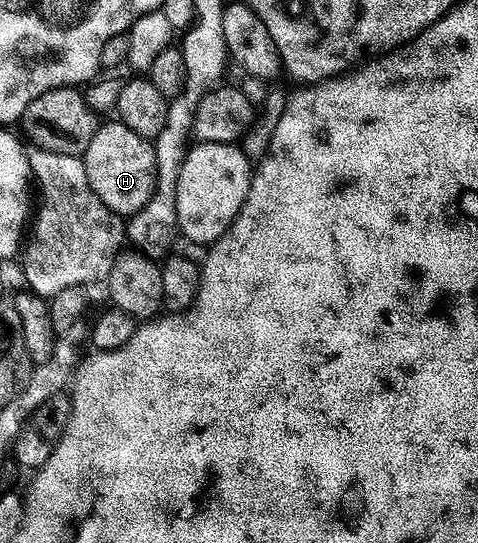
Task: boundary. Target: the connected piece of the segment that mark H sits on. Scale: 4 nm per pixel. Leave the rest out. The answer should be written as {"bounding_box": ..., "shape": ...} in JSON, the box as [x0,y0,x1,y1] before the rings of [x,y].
{"bounding_box":[81,121,156,217],"shape":[[[111,121],[103,122],[98,128],[98,132],[88,141],[88,149],[85,155],[81,156],[84,166],[87,169],[88,185],[100,199],[115,214],[121,217],[129,217],[137,213],[148,201],[148,197],[154,191],[154,180],[156,178],[156,157],[151,140],[146,139],[140,133],[133,131],[128,125]]]}

